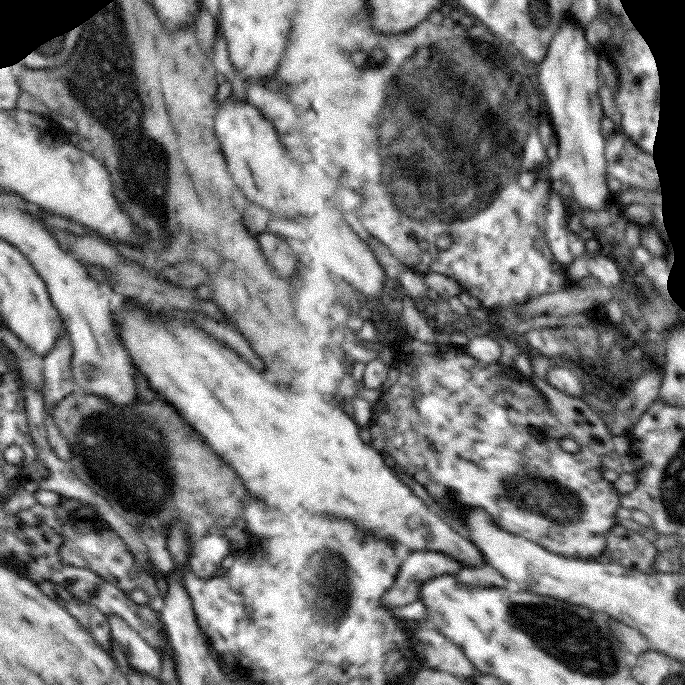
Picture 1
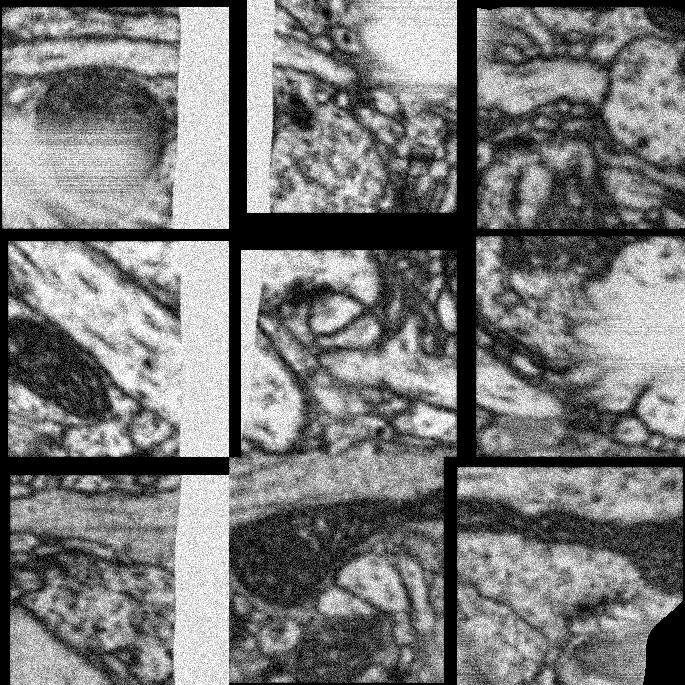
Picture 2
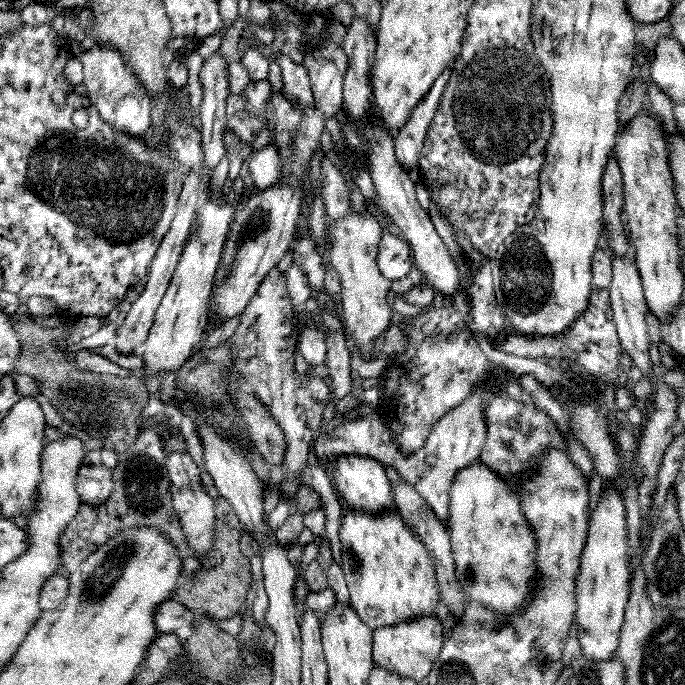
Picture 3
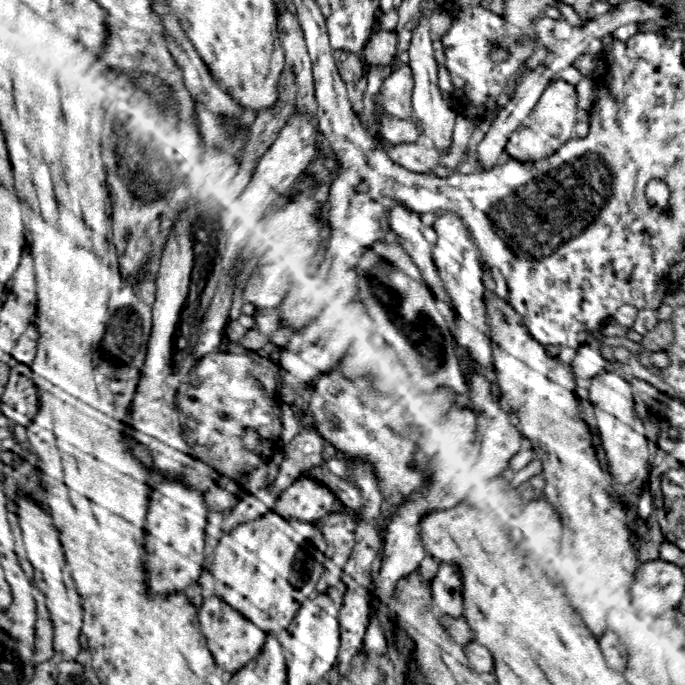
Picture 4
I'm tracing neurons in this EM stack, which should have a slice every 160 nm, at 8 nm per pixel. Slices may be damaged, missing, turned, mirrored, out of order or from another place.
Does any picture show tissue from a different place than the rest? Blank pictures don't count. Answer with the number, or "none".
none

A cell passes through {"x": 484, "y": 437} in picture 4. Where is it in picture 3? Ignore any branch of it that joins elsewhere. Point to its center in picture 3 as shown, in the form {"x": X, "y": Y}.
{"x": 195, "y": 507}

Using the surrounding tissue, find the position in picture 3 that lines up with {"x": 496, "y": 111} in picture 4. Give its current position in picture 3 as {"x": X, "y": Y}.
{"x": 157, "y": 66}

